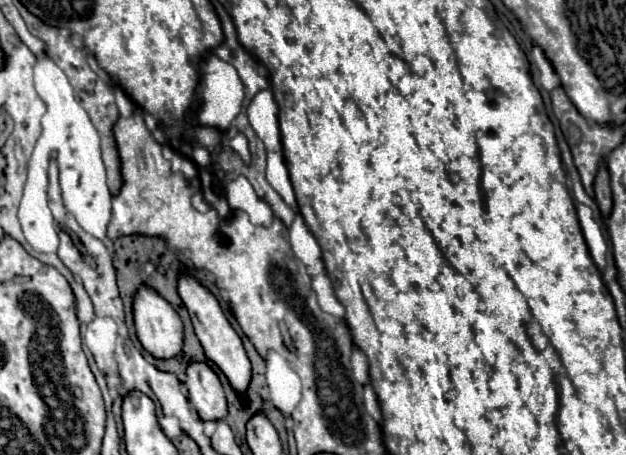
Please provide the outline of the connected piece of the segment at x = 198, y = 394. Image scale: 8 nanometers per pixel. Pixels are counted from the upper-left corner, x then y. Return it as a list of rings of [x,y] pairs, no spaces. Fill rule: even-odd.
[[[190,362],[186,368],[188,400],[194,404],[202,420],[224,418],[226,396],[218,374],[206,362]]]

